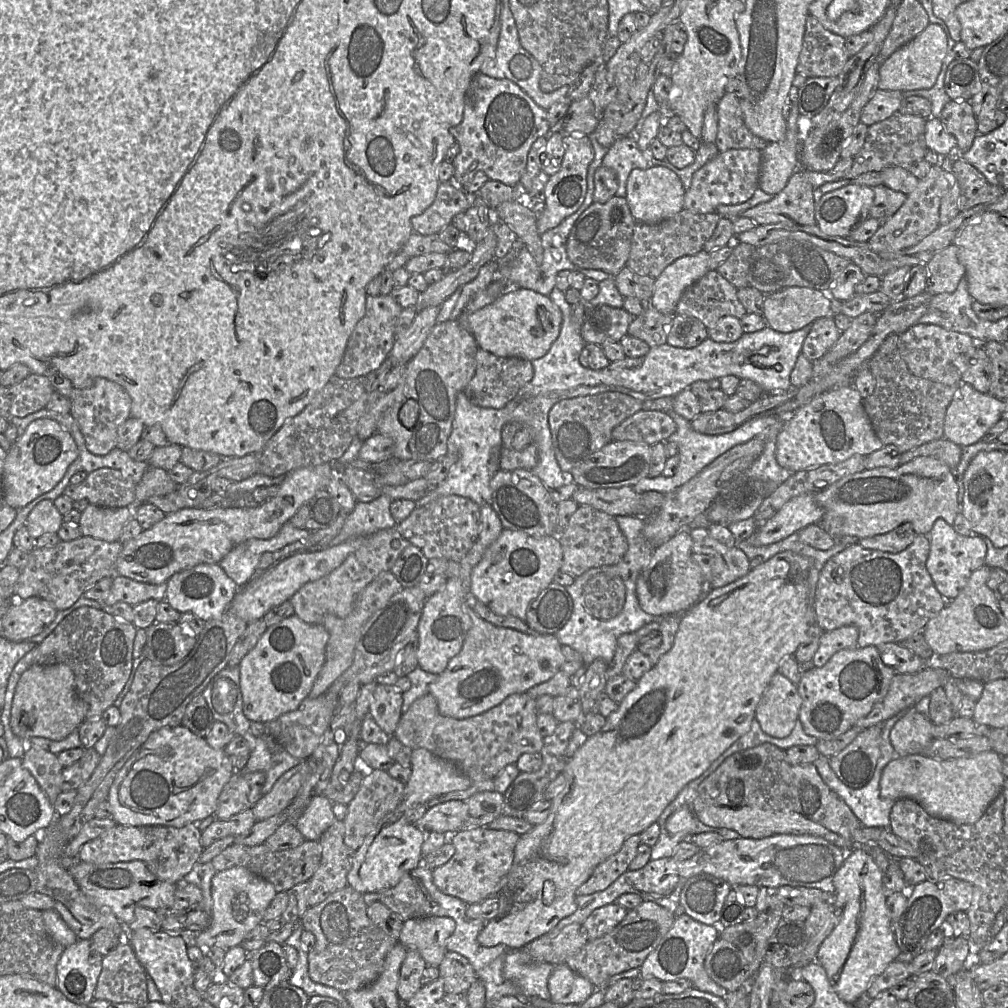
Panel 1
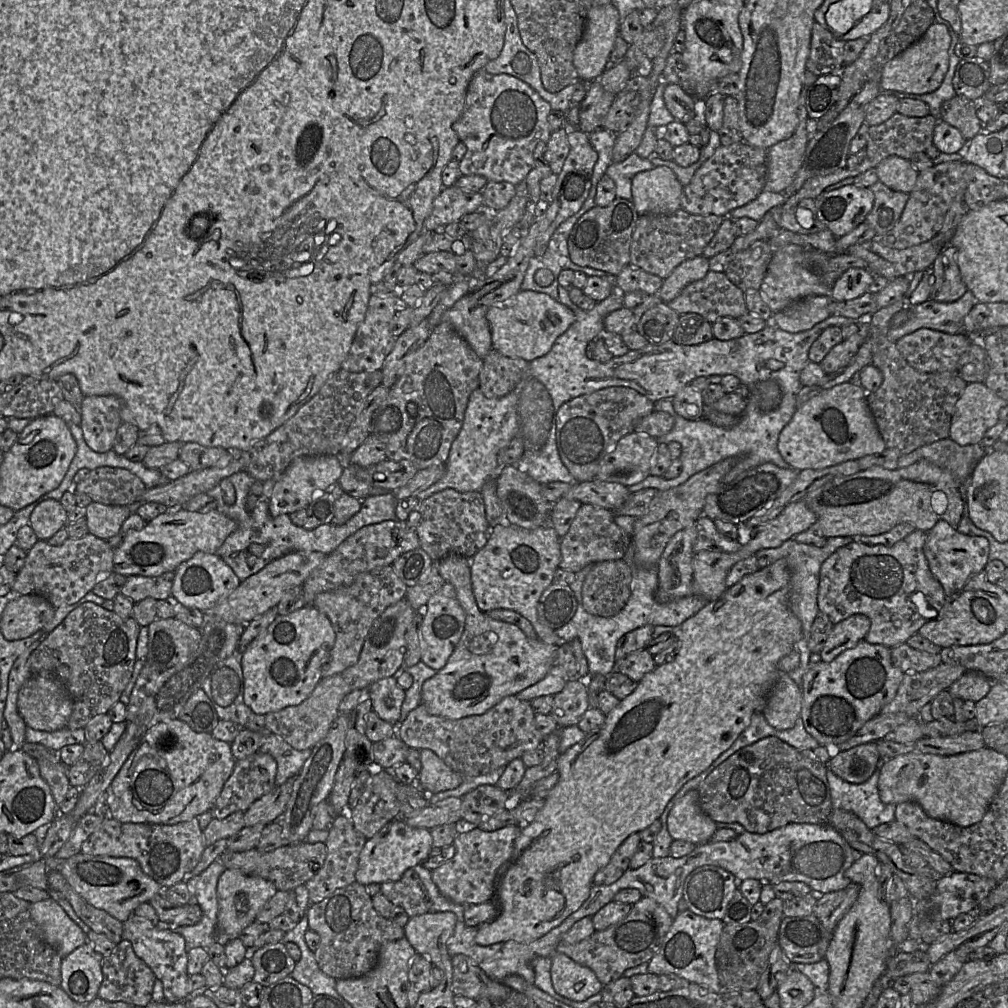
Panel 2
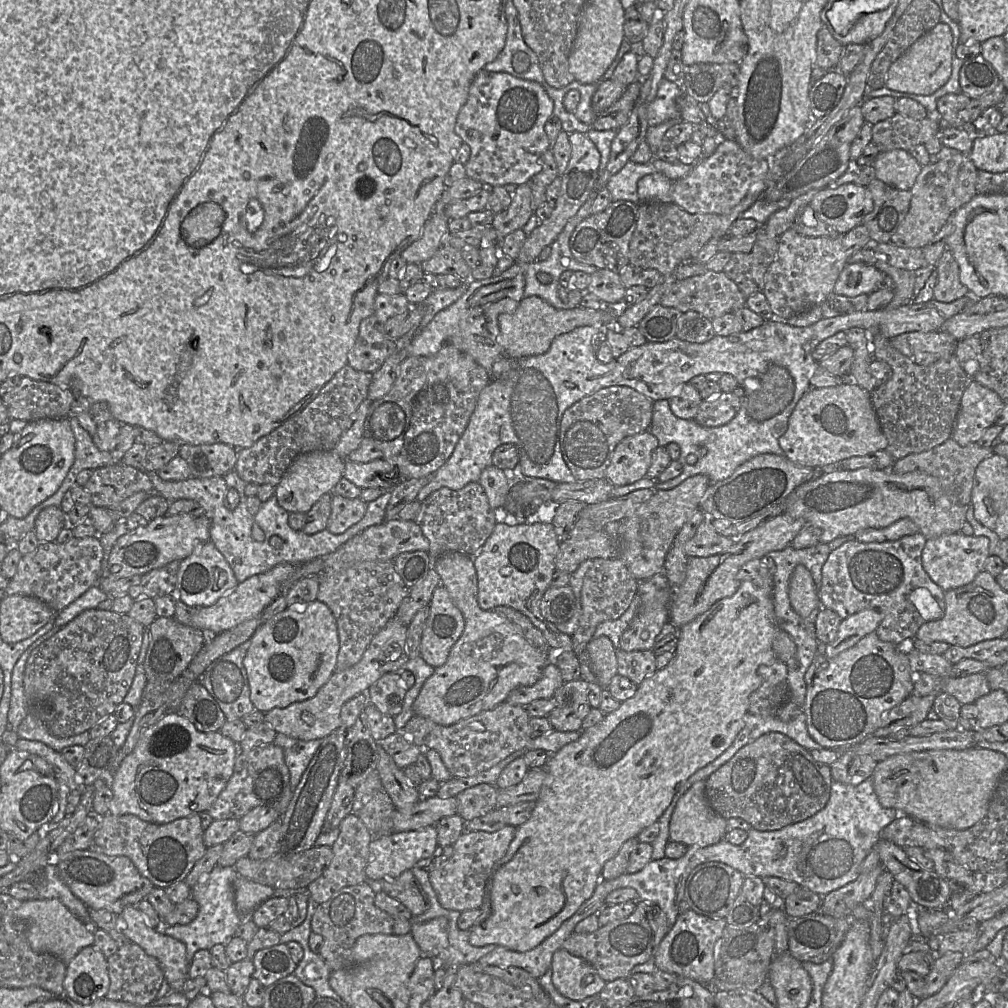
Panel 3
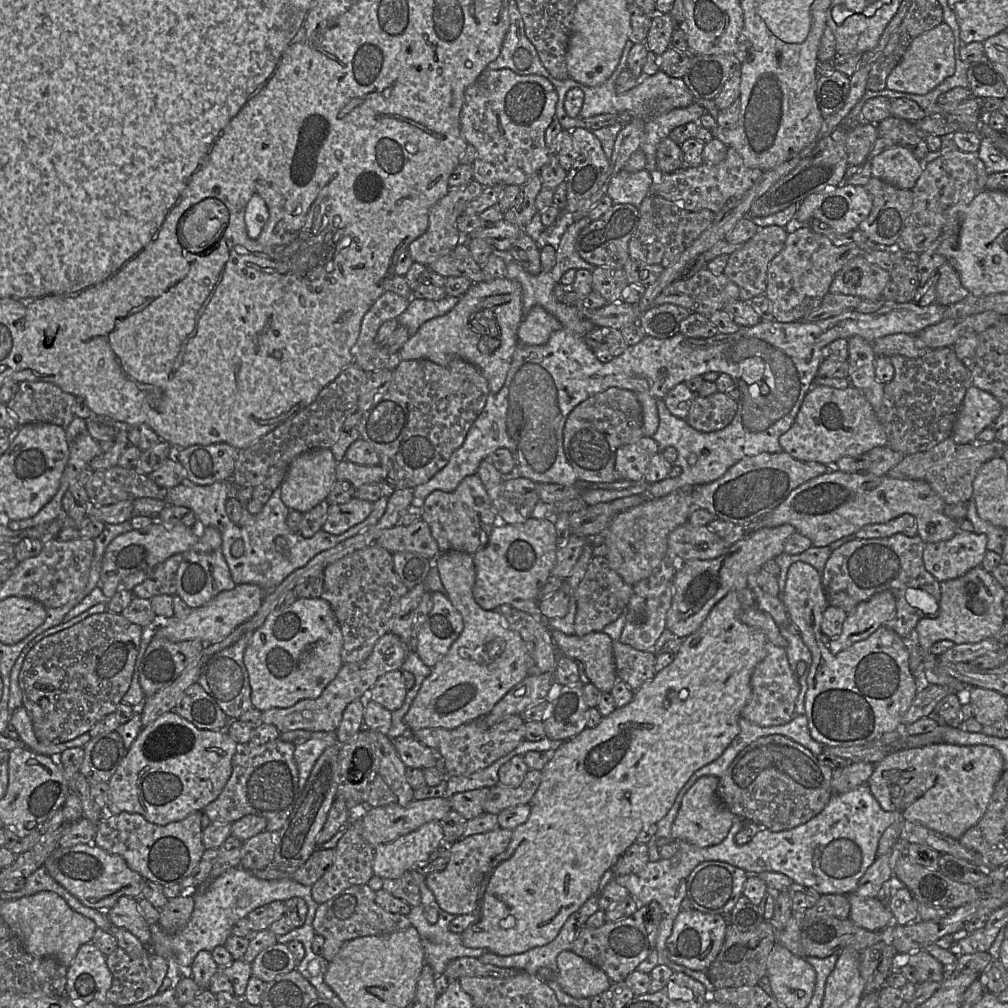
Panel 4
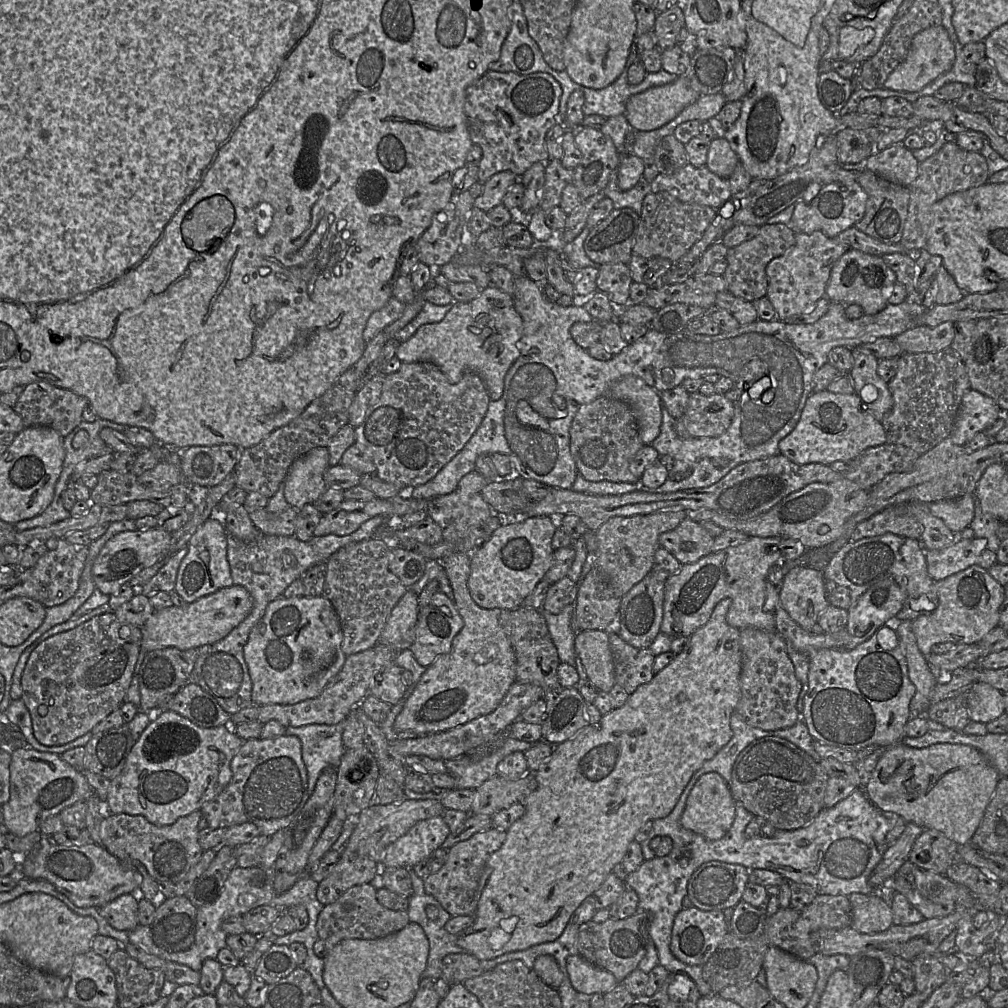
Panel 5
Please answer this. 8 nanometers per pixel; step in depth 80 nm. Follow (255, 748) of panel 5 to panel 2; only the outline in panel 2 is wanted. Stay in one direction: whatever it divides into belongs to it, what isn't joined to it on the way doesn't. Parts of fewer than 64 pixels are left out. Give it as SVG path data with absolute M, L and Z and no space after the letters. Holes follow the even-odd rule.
M257 751L244 759L236 760L231 776L225 782L220 795L210 810L213 817L224 819L234 812L245 812L256 800L276 787L276 774L277 762L268 753Z

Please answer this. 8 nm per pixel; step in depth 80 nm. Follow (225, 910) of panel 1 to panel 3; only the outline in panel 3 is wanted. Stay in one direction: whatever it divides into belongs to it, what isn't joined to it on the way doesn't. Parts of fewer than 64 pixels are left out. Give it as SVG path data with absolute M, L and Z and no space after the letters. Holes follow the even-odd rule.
M239 876L233 883L237 912L245 919L251 919L254 910L273 897L275 889Z

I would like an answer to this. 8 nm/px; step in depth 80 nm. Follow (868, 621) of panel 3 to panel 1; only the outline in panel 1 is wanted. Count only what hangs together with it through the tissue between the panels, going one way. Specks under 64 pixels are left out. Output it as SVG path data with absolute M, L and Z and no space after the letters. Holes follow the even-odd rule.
M853 625L824 631L820 638L819 647L812 659L814 667L822 667L838 651L856 648L858 635L859 630Z

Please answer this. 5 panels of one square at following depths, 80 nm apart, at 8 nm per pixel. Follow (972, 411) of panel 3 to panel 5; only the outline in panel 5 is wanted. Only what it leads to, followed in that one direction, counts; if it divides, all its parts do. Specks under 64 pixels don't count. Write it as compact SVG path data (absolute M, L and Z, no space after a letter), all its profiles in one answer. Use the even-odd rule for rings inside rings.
M974 389L967 390L958 408L958 413L950 433L951 441L964 446L978 432L983 432L1002 415L1003 411L989 396Z

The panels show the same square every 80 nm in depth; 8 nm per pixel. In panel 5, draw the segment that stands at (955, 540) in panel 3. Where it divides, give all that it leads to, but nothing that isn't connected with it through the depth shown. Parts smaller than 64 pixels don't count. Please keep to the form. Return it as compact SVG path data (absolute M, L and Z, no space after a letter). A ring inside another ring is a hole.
M973 537L972 539L956 539L952 545L940 550L925 550L927 572L934 581L943 580L977 564L980 555L986 548L987 540L985 538Z

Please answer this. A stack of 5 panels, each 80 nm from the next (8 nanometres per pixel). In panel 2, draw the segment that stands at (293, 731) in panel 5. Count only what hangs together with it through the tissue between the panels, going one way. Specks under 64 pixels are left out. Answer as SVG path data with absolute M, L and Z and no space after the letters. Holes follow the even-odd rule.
M268 733L259 752L268 753L277 762L276 786L295 778L311 755L312 749L296 750L281 736Z

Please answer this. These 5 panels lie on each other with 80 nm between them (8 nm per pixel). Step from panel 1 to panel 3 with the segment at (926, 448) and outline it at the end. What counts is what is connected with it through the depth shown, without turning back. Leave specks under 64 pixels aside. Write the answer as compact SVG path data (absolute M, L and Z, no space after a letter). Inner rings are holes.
M949 438L930 450L909 454L895 460L890 471L895 474L905 474L916 470L925 472L938 479L943 490L954 502L967 506L971 503L975 470L981 461L993 454L993 447L983 447L977 442L962 447L956 441Z

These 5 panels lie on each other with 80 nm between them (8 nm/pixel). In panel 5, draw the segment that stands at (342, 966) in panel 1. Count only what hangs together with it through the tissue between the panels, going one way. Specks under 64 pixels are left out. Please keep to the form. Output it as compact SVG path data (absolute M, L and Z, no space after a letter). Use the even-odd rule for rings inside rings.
M370 883L353 886L335 902L323 906L317 919L318 937L325 943L326 953L344 939L377 939L403 929L410 921L407 911L393 911L382 906Z

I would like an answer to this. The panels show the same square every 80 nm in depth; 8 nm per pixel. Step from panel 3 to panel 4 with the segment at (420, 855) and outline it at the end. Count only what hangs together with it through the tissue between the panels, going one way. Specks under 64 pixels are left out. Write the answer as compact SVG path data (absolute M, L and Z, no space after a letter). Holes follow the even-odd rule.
M431 821L417 830L399 837L398 839L380 844L374 848L372 863L373 874L382 879L396 879L406 871L411 871L418 862L423 862L444 843L444 833L439 821Z

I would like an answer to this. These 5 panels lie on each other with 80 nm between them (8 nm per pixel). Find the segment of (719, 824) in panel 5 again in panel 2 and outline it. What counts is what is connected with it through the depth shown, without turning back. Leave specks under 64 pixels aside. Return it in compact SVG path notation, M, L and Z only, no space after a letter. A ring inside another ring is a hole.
M690 790L670 811L667 829L673 840L702 845L710 842L718 826L702 812L698 790Z

